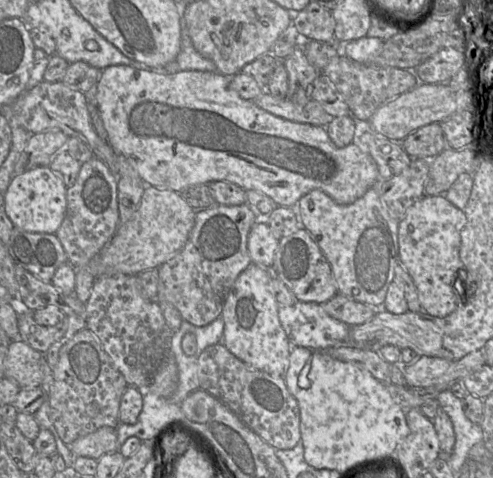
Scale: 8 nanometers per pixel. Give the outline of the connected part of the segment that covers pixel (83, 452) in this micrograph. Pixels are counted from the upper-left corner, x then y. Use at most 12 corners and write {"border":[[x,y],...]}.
{"border":[[103,426],[67,446],[98,460],[118,451],[117,430]]}

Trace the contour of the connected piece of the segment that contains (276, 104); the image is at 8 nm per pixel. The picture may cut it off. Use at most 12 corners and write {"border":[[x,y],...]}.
{"border":[[302,40],[283,60],[285,97],[252,101],[283,119],[326,127],[334,117],[312,98],[319,71]]}

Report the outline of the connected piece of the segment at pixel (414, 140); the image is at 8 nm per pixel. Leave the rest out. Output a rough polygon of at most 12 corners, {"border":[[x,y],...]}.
{"border":[[438,122],[401,143],[412,158],[436,157],[447,147]]}

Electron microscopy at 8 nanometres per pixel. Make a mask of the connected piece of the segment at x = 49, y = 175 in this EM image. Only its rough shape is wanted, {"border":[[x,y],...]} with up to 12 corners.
{"border":[[49,166],[14,176],[4,193],[13,225],[55,234],[67,187]]}

